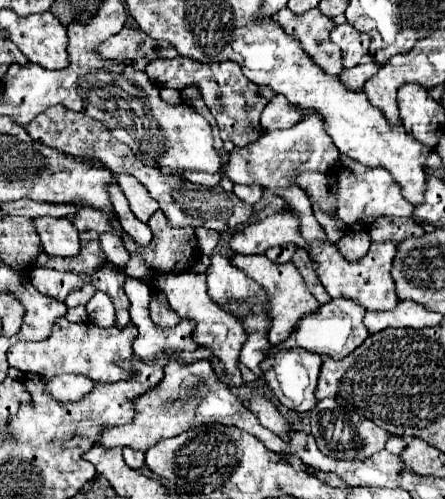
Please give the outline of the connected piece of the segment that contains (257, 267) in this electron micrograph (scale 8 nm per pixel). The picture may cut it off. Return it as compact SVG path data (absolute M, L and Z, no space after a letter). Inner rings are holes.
M234 255L230 259L230 263L234 267L238 267L240 271L244 271L250 279L254 279L268 297L268 317L270 317L270 329L268 329L268 343L272 347L276 347L278 343L286 341L294 329L294 325L304 317L310 315L314 311L318 311L320 303L314 299L314 295L308 291L306 281L302 279L300 271L296 269L296 265L292 261L288 263L272 263L266 255Z

